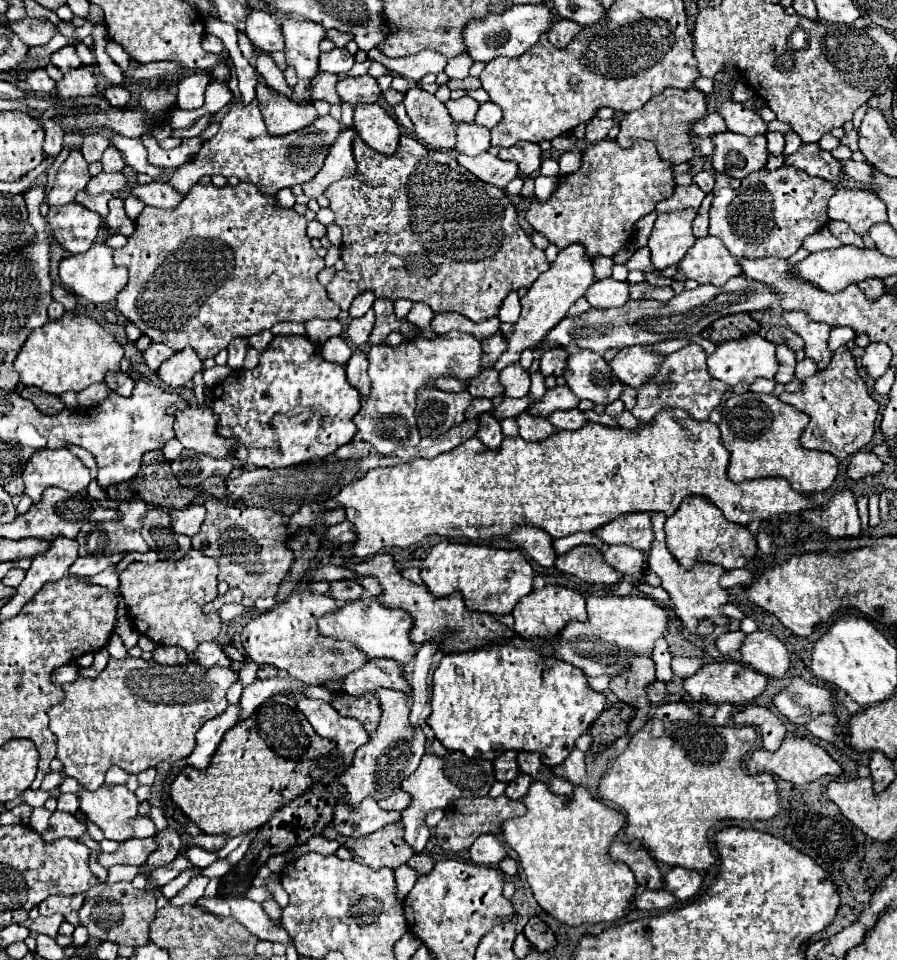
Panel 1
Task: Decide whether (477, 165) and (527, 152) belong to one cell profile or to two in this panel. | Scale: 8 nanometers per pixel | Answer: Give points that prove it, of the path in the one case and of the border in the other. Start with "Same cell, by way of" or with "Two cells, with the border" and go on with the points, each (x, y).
Two cells, with the border (498, 155), (499, 158), (501, 158), (501, 160), (516, 162), (519, 167), (520, 175)

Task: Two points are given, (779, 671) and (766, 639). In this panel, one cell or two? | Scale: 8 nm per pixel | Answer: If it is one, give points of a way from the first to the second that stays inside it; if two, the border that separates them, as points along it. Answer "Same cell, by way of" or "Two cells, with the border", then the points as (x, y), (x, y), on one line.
Same cell, by way of (776, 655)

